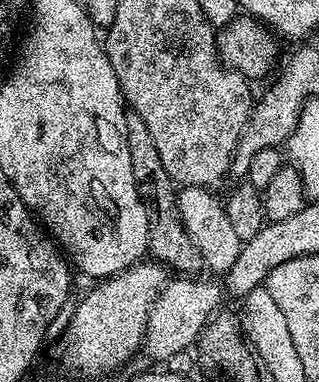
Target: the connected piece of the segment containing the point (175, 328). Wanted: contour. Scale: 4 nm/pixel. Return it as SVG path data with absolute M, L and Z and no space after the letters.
M176 277L176 280L165 283L160 296L148 314L148 328L142 344L143 354L153 359L153 364L164 365L167 359L180 355L199 340L209 319L221 310L220 287L208 279L200 277Z

